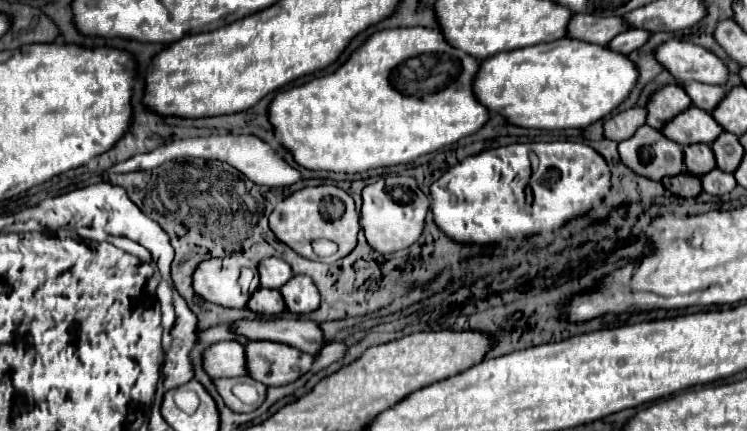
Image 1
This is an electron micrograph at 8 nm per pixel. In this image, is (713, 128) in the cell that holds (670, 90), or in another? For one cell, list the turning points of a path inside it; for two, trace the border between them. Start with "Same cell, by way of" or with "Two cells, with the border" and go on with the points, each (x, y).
Two cells, with the border (662, 131), (663, 127), (671, 122), (671, 119), (674, 119), (692, 106)

